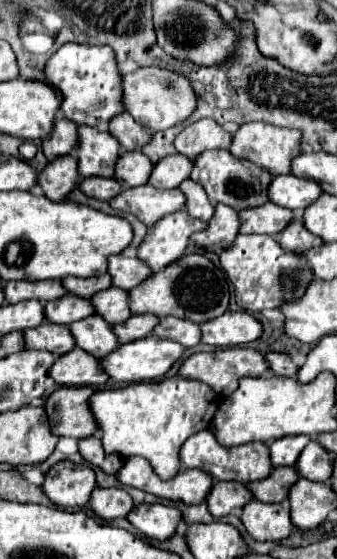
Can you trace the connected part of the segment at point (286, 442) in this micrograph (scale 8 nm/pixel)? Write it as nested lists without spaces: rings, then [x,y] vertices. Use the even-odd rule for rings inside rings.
[[[308,436],[298,438],[282,438],[282,442],[274,442],[270,446],[270,456],[274,466],[294,466],[298,462],[300,452],[310,442]]]

